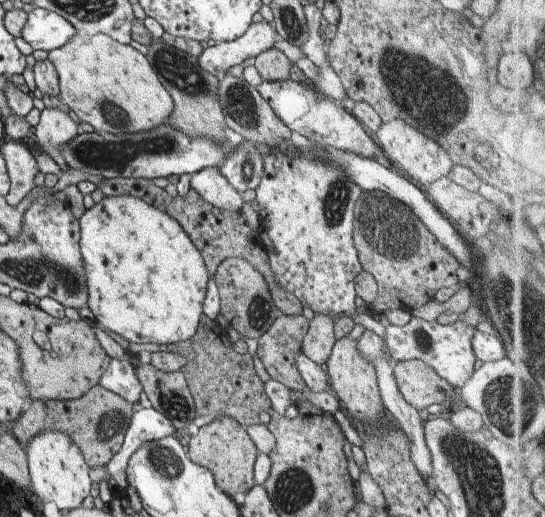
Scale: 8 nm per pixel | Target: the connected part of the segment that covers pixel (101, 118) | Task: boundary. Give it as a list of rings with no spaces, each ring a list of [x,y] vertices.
[[[77,32],[76,36],[72,36],[62,48],[57,48],[48,52],[48,60],[54,64],[56,72],[59,76],[59,98],[61,101],[70,109],[82,122],[90,124],[98,132],[109,132],[112,134],[127,134],[127,135],[137,135],[139,132],[148,132],[148,130],[154,130],[162,124],[168,123],[168,118],[170,114],[174,114],[174,102],[170,93],[164,85],[161,83],[161,80],[157,77],[157,73],[154,72],[154,68],[144,54],[140,53],[138,50],[133,48],[131,45],[125,45],[119,42],[116,42],[113,38],[105,34],[95,34],[90,36],[89,34]]]

